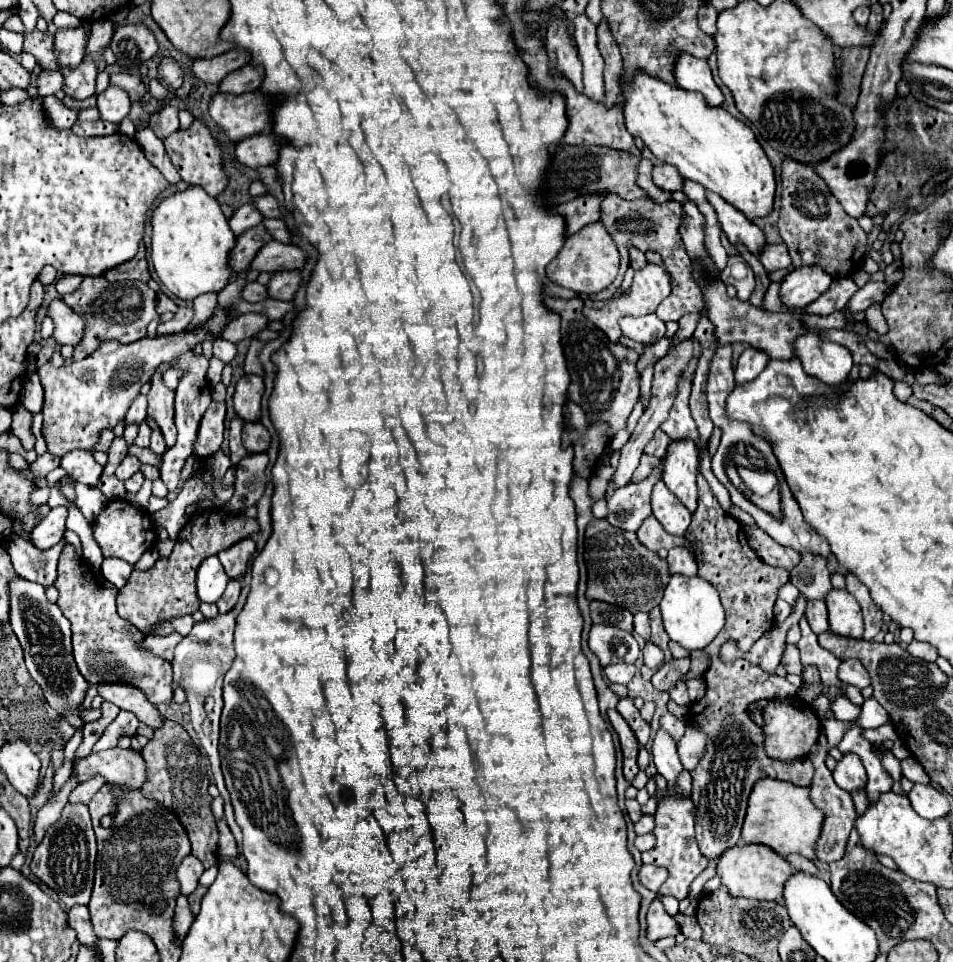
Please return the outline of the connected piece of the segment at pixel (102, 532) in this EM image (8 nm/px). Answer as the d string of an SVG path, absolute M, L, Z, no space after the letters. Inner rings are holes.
M111 500L101 510L101 514L95 518L91 528L93 528L93 538L99 544L105 558L115 556L115 558L121 558L129 564L137 564L137 560L143 556L143 552L147 552L149 548L155 546L155 534L151 530L149 516L141 514L125 500Z

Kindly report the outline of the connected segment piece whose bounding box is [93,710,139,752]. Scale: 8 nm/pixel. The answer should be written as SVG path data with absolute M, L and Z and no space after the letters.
M119 712L119 716L107 726L105 734L99 738L99 742L93 746L93 752L99 752L99 750L109 750L109 748L115 748L117 746L117 740L121 736L133 736L137 732L137 726L139 726L139 720L133 712Z

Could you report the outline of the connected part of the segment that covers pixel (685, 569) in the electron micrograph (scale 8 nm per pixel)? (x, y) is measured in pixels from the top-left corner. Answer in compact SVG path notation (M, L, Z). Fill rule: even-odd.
M671 548L667 564L669 564L669 574L697 576L697 562L685 548Z

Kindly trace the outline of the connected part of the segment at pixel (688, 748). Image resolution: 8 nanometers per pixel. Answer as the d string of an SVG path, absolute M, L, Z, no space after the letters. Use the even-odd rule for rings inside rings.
M689 722L683 738L677 744L679 758L681 758L681 764L685 770L693 770L697 766L697 762L703 758L705 746L707 746L707 736L703 736L703 732L699 732L699 728L695 728Z

